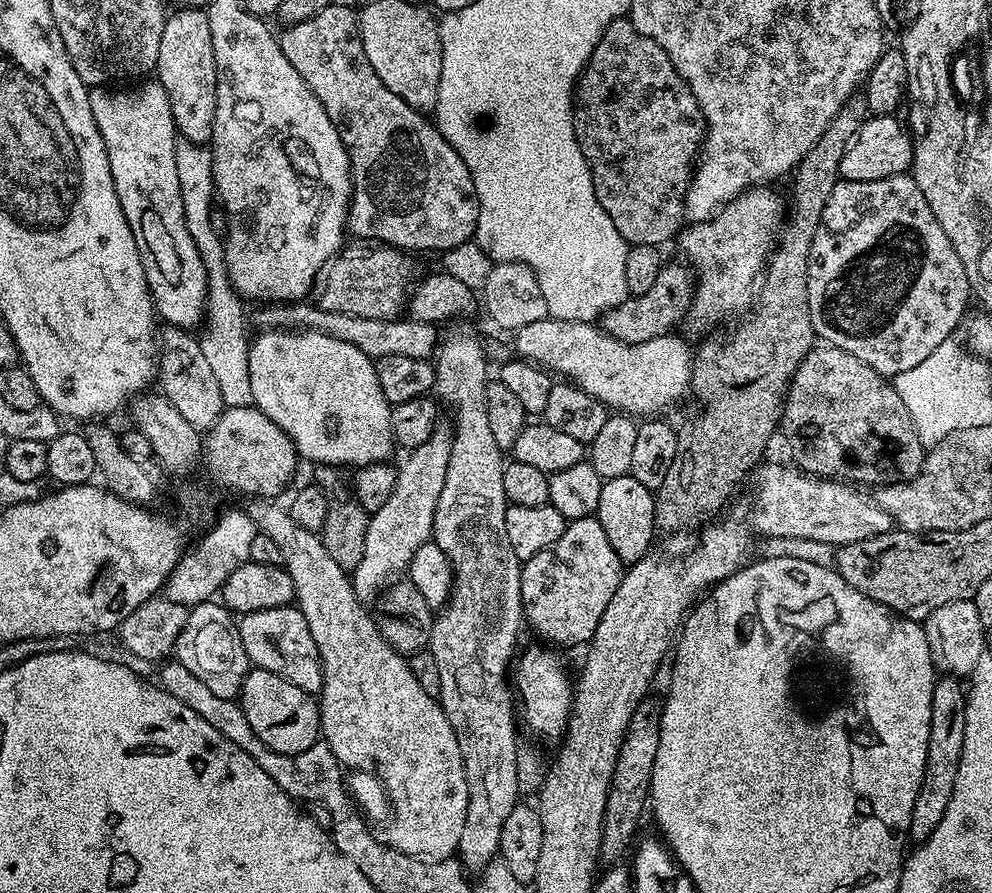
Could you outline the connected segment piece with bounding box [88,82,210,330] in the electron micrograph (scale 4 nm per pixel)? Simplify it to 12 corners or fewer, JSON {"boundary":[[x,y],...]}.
{"boundary":[[159,82],[93,87],[114,190],[167,325],[205,319]]}

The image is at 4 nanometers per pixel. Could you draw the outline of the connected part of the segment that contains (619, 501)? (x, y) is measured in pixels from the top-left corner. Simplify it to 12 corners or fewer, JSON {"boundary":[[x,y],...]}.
{"boundary":[[630,474],[605,480],[595,518],[620,563],[649,555],[656,497]]}

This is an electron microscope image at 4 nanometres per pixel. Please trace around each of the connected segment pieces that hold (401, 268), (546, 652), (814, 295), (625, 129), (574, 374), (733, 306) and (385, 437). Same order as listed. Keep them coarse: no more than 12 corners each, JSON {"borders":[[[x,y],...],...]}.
{"borders":[[[391,246],[331,256],[312,285],[322,310],[395,320],[413,257]],[[548,646],[519,653],[518,712],[534,735],[560,738],[574,684]],[[908,174],[837,182],[813,333],[895,378],[945,344],[966,266]],[[610,22],[572,121],[629,245],[664,246],[706,125],[666,50]],[[587,320],[515,329],[517,357],[609,409],[652,418],[683,398],[676,334],[627,344]],[[750,187],[679,233],[694,327],[751,309],[786,219]],[[264,330],[252,402],[313,465],[389,459],[373,357]]]}

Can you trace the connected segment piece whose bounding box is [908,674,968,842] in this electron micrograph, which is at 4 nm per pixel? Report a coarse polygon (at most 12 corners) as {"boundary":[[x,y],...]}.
{"boundary":[[941,675],[932,687],[930,742],[908,835],[934,834],[954,794],[965,685]]}

